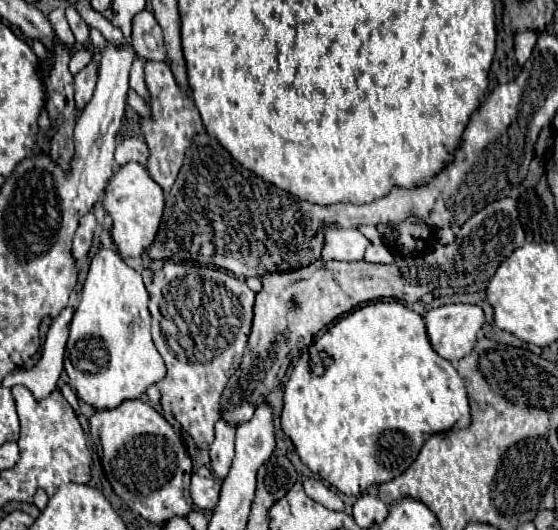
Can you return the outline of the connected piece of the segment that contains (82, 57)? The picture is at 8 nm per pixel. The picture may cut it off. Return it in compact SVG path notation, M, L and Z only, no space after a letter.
M82 48L73 53L69 62L69 70L72 75L76 75L82 68L84 68L92 59L92 53L89 48Z

